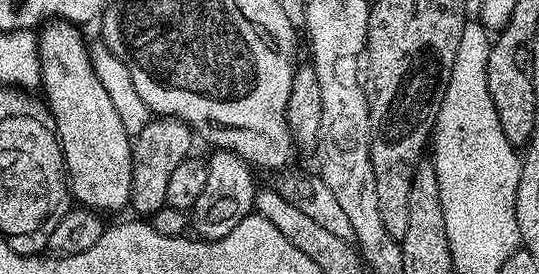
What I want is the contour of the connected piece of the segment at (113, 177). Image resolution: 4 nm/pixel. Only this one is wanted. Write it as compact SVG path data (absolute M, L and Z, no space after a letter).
M51 19L38 30L39 75L41 78L42 96L55 120L55 131L59 134L59 145L63 149L63 164L67 167L69 193L75 197L80 206L90 209L96 214L115 213L118 209L127 209L131 204L131 143L132 138L125 131L125 123L121 123L121 115L117 115L117 107L113 99L109 99L109 91L97 79L97 71L91 62L89 45L83 42L84 31L78 24L70 21Z

